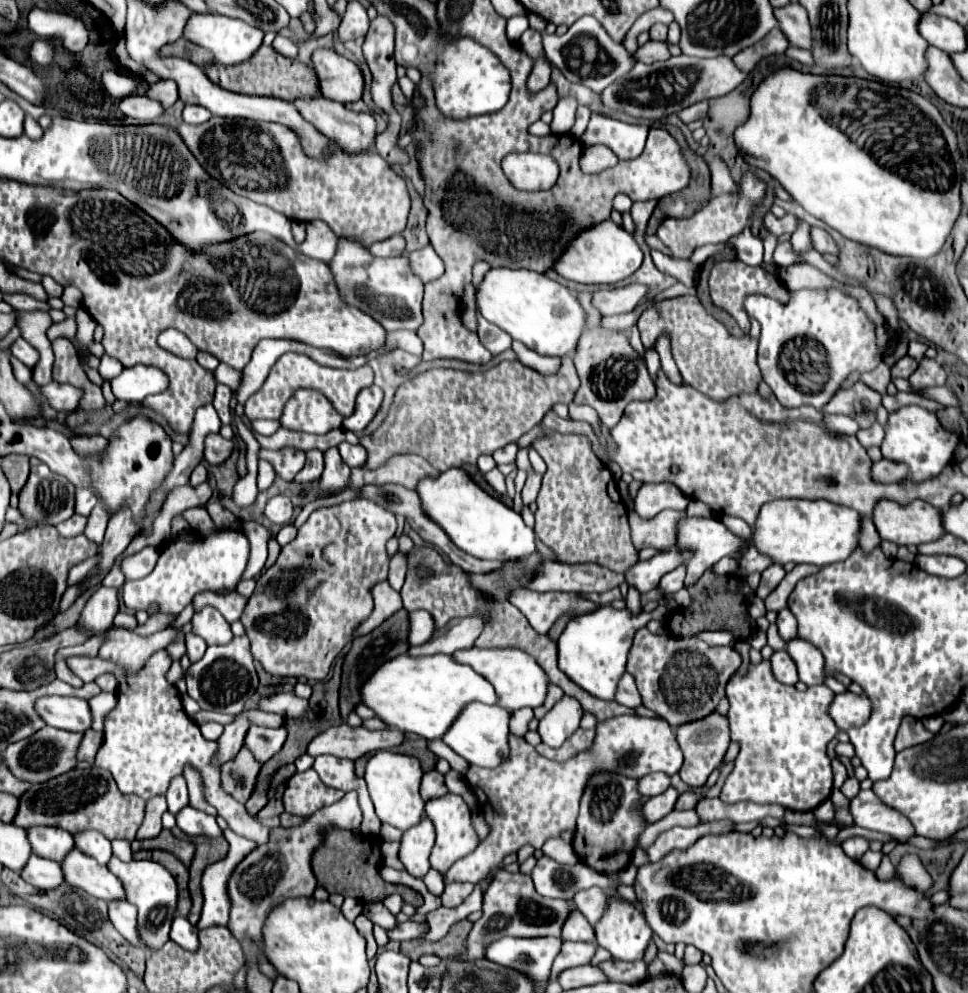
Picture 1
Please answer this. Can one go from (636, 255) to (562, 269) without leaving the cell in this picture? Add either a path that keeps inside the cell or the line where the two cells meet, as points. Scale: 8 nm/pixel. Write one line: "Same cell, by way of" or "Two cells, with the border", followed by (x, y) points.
Same cell, by way of (599, 267)

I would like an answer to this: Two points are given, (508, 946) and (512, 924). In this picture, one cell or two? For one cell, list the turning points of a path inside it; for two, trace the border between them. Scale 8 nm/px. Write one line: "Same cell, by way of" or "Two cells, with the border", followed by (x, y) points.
Two cells, with the border (484, 958), (484, 948), (490, 942), (506, 936), (518, 938), (553, 936), (561, 938)

